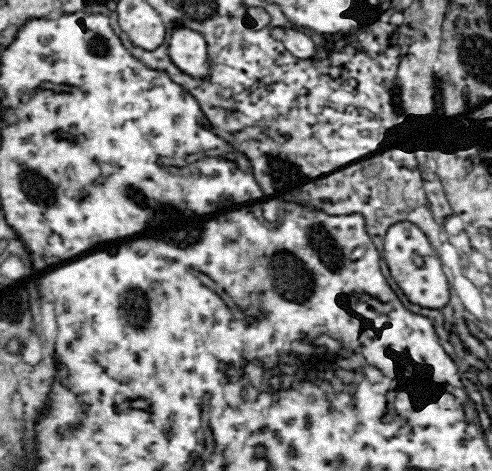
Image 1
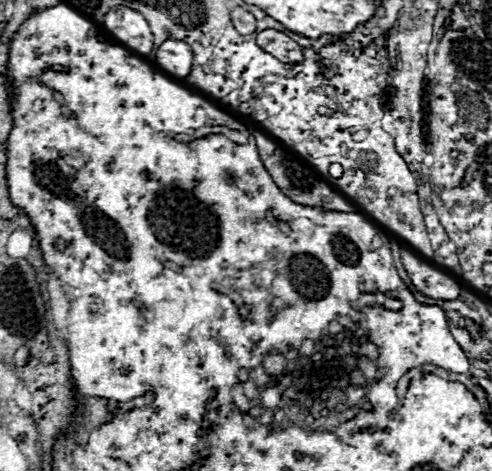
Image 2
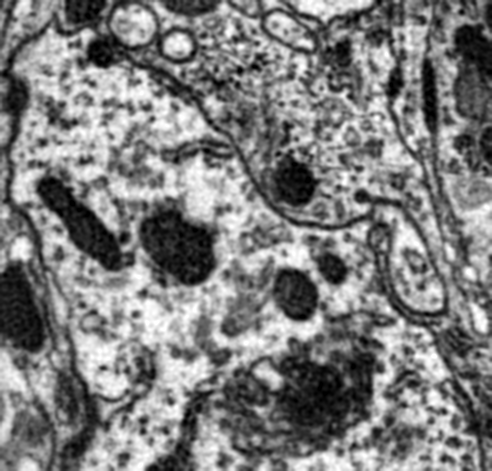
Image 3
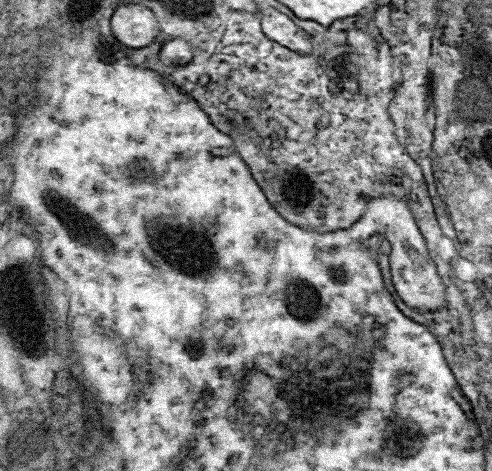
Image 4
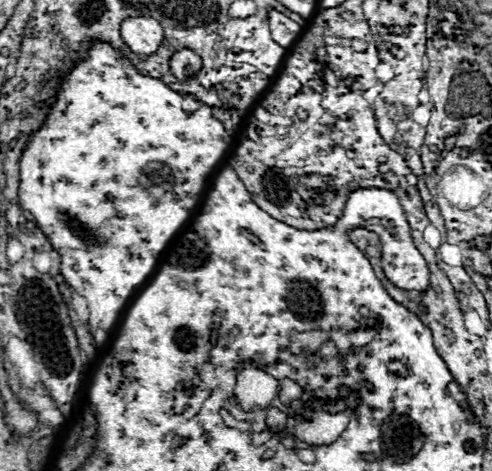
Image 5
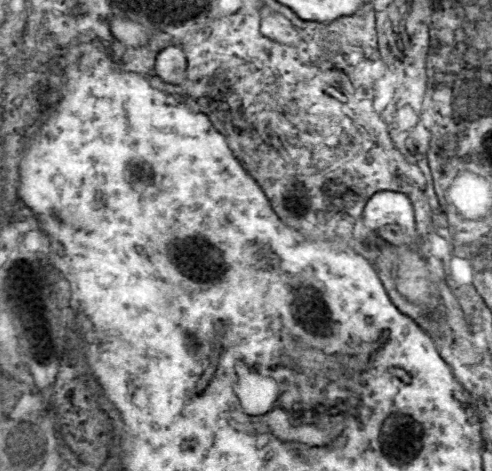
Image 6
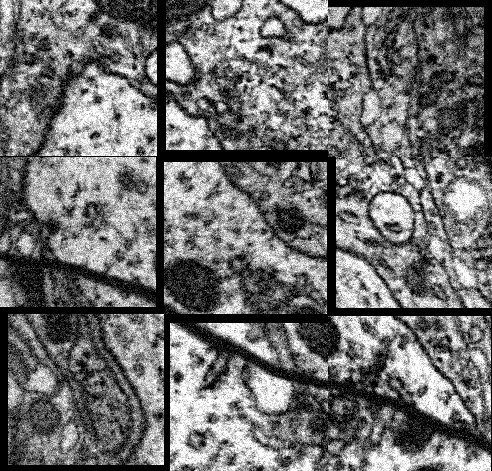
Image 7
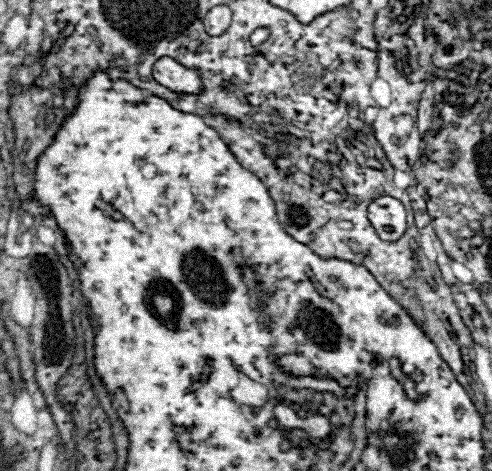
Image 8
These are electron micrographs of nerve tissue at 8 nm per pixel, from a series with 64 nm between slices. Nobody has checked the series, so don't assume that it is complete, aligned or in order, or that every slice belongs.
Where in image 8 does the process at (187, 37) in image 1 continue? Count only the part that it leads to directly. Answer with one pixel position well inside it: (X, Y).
(167, 71)

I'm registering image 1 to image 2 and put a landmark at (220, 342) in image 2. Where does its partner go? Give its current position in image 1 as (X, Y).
(211, 340)

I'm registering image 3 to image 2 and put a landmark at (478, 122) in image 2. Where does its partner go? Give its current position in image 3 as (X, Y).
(483, 109)

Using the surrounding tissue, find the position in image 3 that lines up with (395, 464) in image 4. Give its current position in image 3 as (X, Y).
(395, 463)

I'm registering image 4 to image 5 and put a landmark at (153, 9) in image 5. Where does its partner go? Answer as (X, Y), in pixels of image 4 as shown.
(142, 3)

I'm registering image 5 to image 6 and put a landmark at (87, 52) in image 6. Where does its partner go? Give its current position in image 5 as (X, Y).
(97, 56)

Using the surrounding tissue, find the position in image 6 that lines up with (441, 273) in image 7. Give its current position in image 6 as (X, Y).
(438, 271)

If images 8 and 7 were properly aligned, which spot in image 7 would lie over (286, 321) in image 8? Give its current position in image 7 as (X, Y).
(296, 335)

